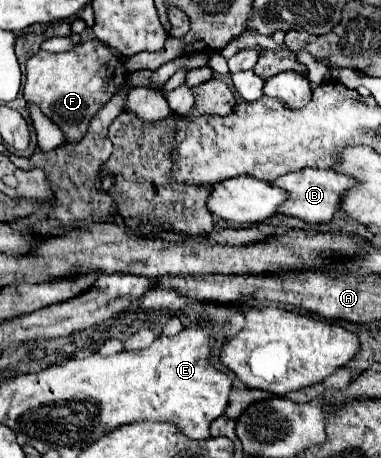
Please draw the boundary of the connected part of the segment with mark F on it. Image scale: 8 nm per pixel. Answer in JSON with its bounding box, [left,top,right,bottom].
[22,39,124,143]

